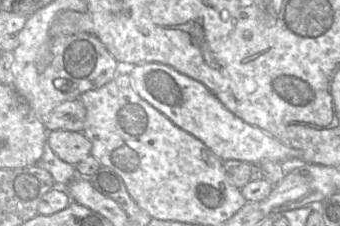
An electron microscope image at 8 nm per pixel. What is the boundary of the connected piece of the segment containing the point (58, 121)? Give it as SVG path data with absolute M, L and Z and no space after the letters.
M79 99L64 101L43 116L38 116L48 131L82 132L86 109Z

